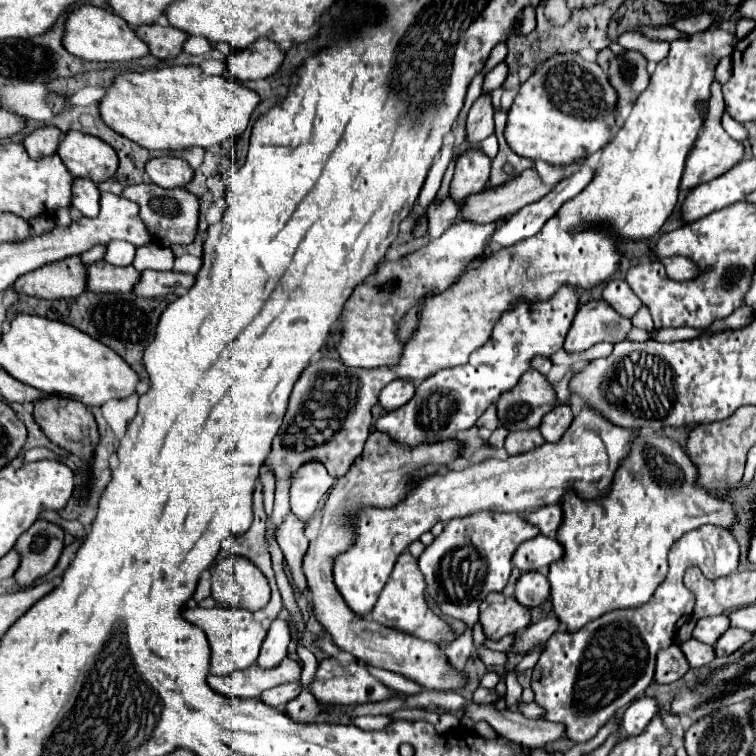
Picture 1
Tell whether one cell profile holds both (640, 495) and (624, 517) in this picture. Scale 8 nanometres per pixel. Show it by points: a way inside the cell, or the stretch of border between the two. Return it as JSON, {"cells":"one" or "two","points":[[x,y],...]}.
{"cells":"one","points":[[632,509]]}

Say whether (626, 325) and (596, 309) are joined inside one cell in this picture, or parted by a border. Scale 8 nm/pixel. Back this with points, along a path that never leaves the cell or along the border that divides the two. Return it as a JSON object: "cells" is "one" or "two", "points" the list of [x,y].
{"cells":"one","points":[[614,320]]}

